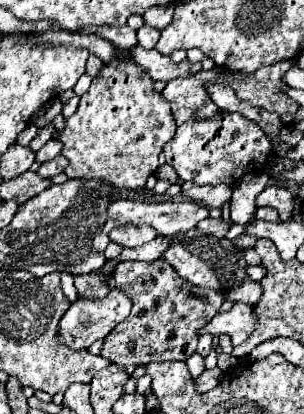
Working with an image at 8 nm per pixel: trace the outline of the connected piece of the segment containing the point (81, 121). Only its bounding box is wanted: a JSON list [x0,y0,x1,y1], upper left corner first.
[56,25,176,189]

